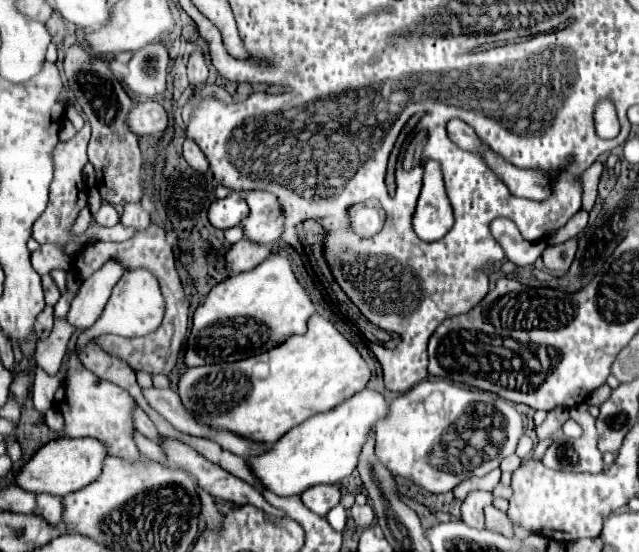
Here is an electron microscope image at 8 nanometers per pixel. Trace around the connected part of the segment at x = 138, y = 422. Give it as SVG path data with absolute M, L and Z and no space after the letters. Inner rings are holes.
M134 406L134 414L132 414L132 416L134 416L134 426L136 426L144 436L148 436L150 440L156 442L156 440L158 440L158 436L156 436L158 430L156 430L154 424L150 422L150 418L144 414L144 410L142 410L140 406Z

